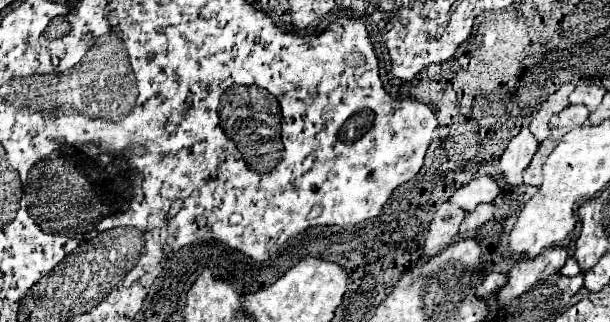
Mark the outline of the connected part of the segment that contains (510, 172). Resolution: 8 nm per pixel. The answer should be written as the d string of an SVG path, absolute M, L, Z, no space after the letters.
M524 128L518 136L514 136L510 140L510 144L506 146L506 150L500 158L500 168L502 168L502 174L510 188L522 184L522 172L528 168L538 146L540 146L540 142L532 136L532 132L528 128Z

